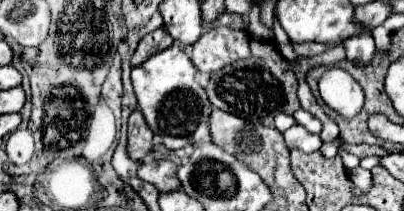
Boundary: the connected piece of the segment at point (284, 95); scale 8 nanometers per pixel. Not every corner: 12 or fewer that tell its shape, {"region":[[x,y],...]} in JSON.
{"region":[[272,42],[214,72],[214,108],[272,126],[294,114],[298,82]]}

